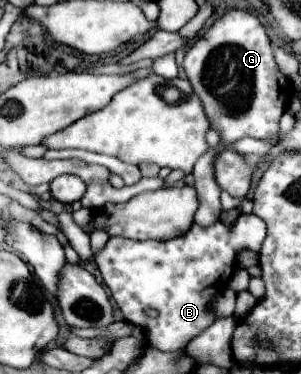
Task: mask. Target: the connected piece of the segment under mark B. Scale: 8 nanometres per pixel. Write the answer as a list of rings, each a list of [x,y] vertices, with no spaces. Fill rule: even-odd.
[[[241,213],[231,225],[223,221],[209,227],[193,225],[183,237],[171,241],[129,241],[111,237],[95,261],[125,321],[145,329],[147,345],[159,351],[181,351],[217,319],[211,311],[211,301],[227,285],[237,255],[243,249],[258,253],[263,241],[265,223],[253,213]],[[145,307],[157,309],[159,315],[149,319],[143,313]]]

